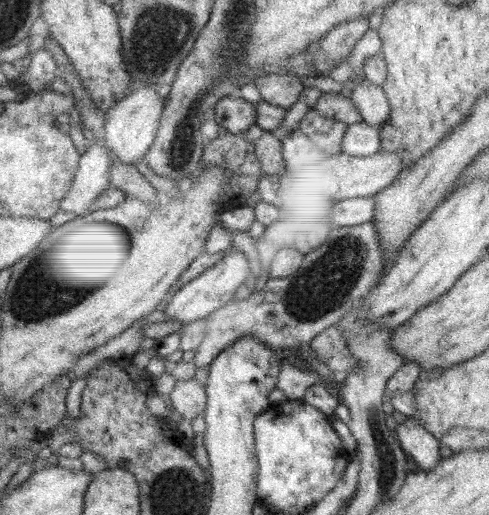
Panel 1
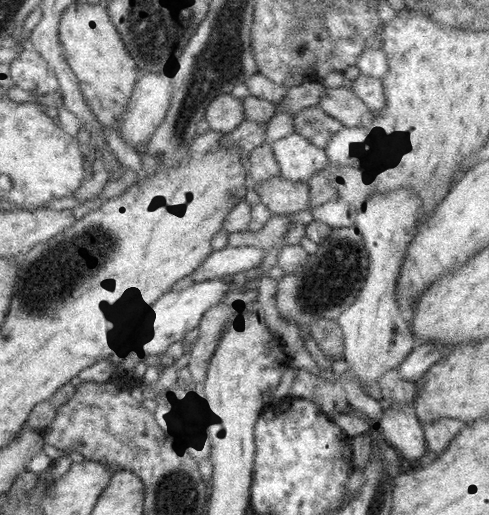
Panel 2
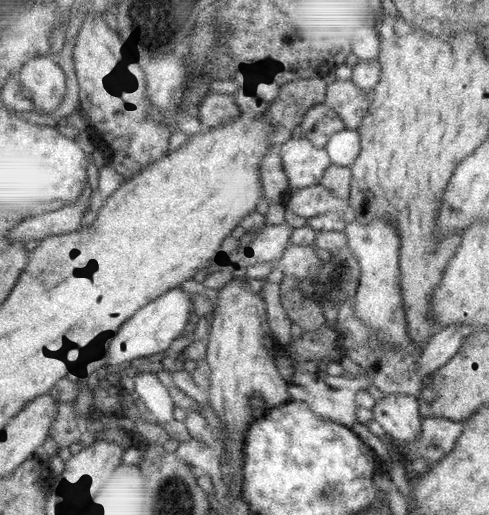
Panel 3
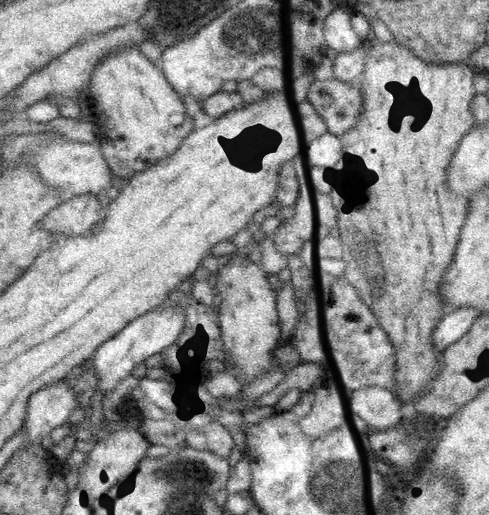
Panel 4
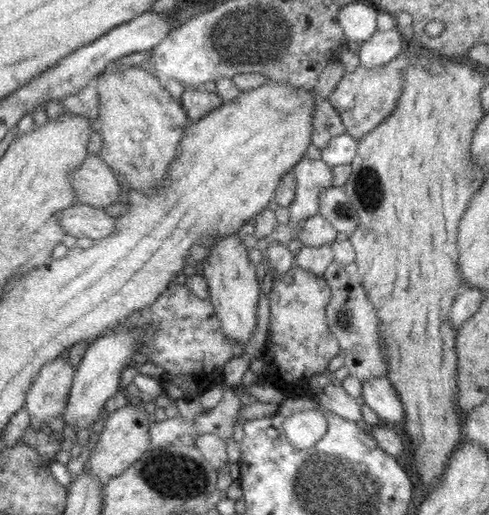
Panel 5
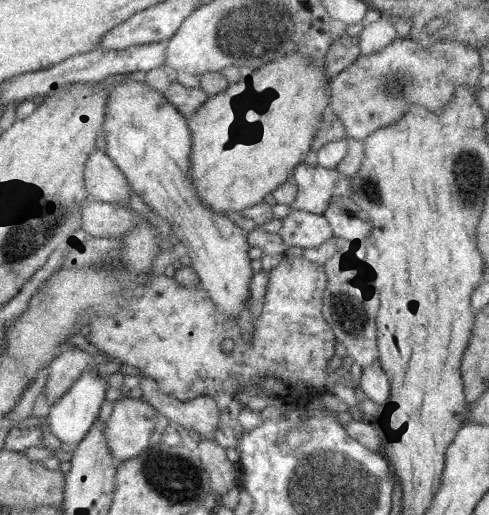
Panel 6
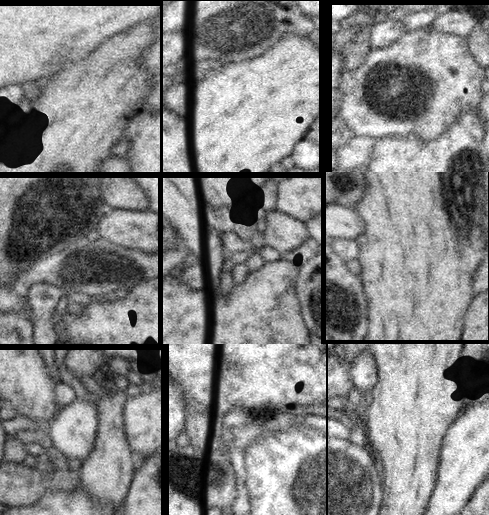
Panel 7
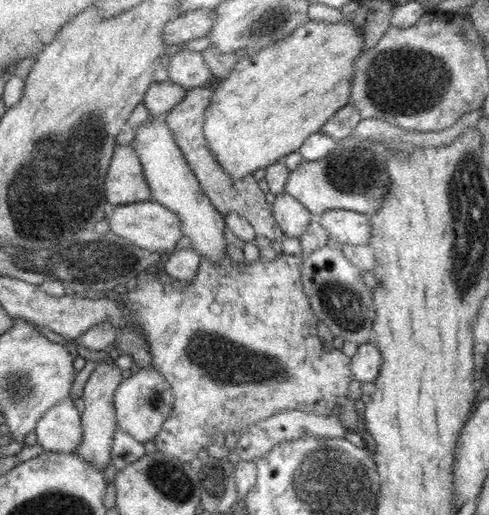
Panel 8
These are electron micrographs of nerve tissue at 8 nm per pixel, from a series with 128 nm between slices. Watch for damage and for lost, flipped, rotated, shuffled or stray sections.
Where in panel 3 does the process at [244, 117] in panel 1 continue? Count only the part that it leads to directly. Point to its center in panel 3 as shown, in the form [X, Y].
[216, 110]

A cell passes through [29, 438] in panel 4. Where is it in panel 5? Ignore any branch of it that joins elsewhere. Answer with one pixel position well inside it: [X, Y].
[47, 398]

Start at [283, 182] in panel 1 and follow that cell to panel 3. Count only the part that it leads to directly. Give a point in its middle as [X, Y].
[313, 201]

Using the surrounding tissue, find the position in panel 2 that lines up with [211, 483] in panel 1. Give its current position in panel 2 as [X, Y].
[210, 481]

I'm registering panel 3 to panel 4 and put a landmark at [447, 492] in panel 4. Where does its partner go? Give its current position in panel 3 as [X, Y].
[460, 492]

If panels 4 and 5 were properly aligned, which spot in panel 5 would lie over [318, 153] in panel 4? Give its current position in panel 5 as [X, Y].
[335, 151]

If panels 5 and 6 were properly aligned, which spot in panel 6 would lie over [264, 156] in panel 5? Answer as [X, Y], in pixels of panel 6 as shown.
[259, 154]

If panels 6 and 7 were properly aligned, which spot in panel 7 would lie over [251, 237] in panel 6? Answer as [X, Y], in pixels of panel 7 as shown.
[229, 243]

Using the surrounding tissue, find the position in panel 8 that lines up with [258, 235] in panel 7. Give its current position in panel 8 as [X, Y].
[266, 224]

